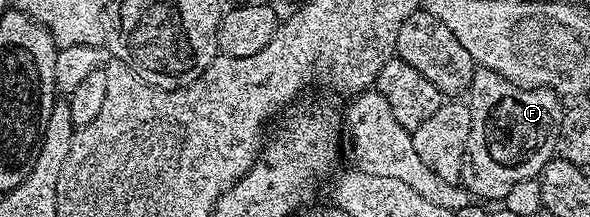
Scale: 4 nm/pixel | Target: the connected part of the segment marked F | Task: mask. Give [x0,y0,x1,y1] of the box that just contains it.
[460,67,562,201]

